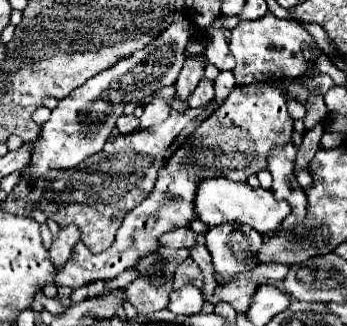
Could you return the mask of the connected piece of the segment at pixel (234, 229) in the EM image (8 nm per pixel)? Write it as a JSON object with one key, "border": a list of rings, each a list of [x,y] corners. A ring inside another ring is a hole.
{"border":[[[223,223],[211,227],[205,239],[215,271],[223,275],[221,283],[227,283],[235,273],[257,267],[257,253],[263,235],[253,231],[253,227],[245,223]]]}

